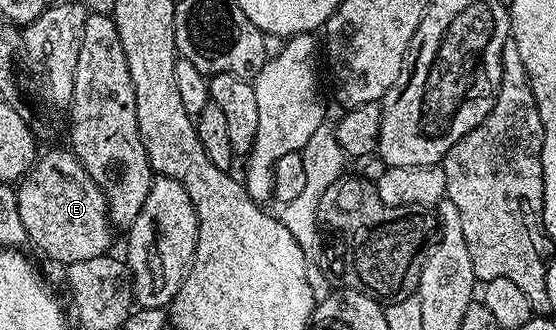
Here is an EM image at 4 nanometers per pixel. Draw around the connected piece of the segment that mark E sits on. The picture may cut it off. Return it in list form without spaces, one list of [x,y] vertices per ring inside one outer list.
[[[72,149],[49,150],[16,183],[19,220],[23,220],[26,239],[34,242],[53,262],[68,264],[109,254],[114,227],[109,220],[105,194],[91,180]]]

